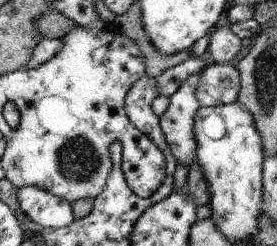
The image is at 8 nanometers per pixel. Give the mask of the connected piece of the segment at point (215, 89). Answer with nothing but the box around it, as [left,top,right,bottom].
[195,63,240,107]

